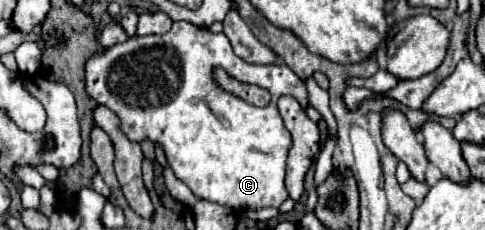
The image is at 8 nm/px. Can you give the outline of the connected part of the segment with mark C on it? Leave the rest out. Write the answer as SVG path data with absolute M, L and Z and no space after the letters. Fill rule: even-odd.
M174 22L170 32L162 36L132 36L124 44L116 44L110 50L92 56L86 64L86 90L98 104L108 106L120 116L122 130L130 140L142 142L144 138L150 138L152 142L162 144L170 168L198 198L220 206L232 206L234 210L278 208L288 198L284 172L292 138L282 122L276 102L280 96L294 96L302 108L308 108L306 84L288 66L248 64L234 54L224 34L220 42L220 36L208 28L198 28L190 22ZM220 66L238 82L270 86L272 102L266 108L256 108L222 90L214 80L214 70Z

